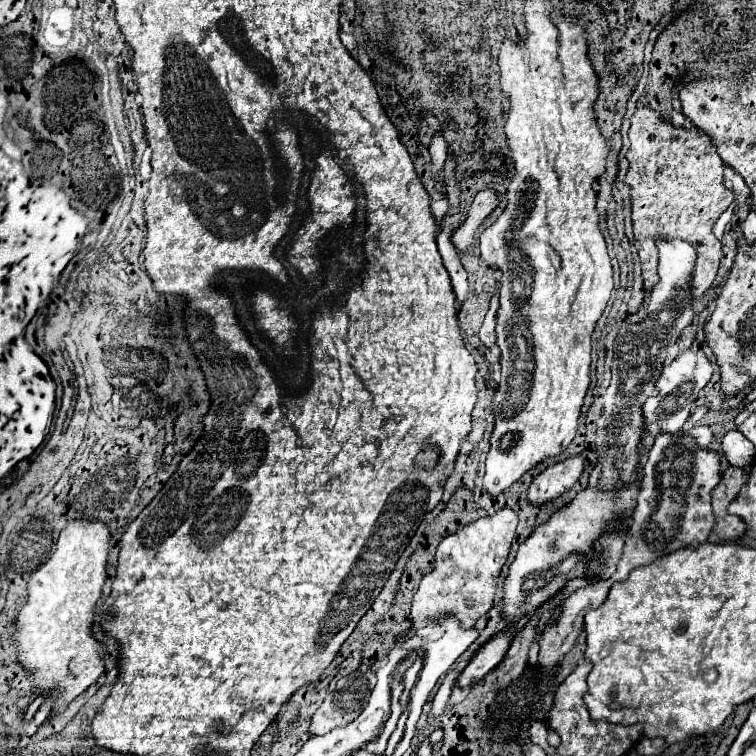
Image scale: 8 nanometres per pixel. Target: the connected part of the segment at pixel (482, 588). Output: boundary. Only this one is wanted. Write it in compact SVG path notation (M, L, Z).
M503 508L493 516L479 518L455 534L447 536L437 548L435 570L423 576L419 590L413 596L411 616L413 626L425 626L427 622L439 622L439 618L455 614L465 628L471 628L479 616L487 614L495 604L497 582L501 568L507 562L509 548L517 536L517 514L511 508Z

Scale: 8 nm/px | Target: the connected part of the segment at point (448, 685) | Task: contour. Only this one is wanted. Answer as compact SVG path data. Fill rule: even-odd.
M453 668L453 670L449 670L449 674L445 676L445 679L439 687L431 706L431 713L434 716L441 715L444 712L457 674L459 674L459 668Z

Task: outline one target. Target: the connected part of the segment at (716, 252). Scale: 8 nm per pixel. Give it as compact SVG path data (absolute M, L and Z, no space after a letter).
M637 106L631 116L629 142L631 146L625 154L629 160L625 184L631 188L633 238L643 266L645 292L649 292L659 280L655 234L665 232L667 236L679 236L691 242L697 250L693 296L699 298L711 288L723 256L721 242L713 236L713 224L735 200L733 192L723 186L723 162L717 154L715 142L699 128L677 128L663 120L659 112L643 106Z

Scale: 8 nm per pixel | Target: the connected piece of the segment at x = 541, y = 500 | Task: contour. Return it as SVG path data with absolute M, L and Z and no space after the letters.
M573 456L567 458L565 462L549 466L545 472L533 478L527 492L527 500L535 506L557 500L579 480L583 468L585 468L585 460L581 456Z

